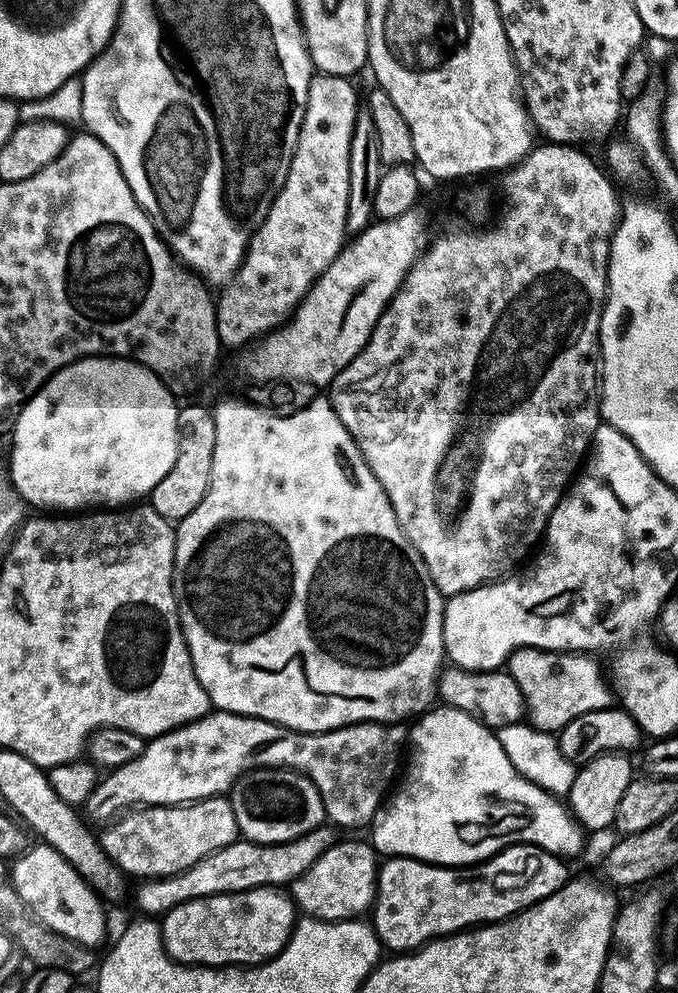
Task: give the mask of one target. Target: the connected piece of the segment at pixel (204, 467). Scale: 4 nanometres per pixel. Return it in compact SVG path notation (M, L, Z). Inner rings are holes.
M188 404L176 413L178 422L178 446L174 466L166 470L166 478L154 486L150 494L150 507L162 518L179 522L202 502L206 490L210 486L210 470L214 466L214 418L212 408L203 408L200 404Z

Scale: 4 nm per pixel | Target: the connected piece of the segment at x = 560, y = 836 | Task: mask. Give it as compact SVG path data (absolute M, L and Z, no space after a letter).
M439 707L423 713L411 725L410 747L402 772L404 785L387 797L378 819L370 828L370 843L377 853L384 858L409 856L427 864L445 866L475 866L512 844L537 844L561 858L578 855L584 848L585 833L568 829L570 812L565 801L518 774L510 758L506 758L506 750L502 750L502 742L498 742L495 731L481 720L457 708Z

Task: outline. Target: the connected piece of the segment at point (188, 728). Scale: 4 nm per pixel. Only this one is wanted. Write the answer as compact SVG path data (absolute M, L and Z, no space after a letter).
M209 710L194 722L183 724L181 728L175 728L161 736L151 737L145 743L142 754L126 761L122 766L111 769L105 775L108 776L105 780L104 777L97 779L96 788L86 801L86 816L93 825L104 826L137 806L169 808L172 804L190 804L194 800L231 793L236 779L256 768L292 768L310 778L310 782L314 782L324 803L324 815L329 821L333 820L331 823L337 829L360 828L363 824L371 825L377 819L393 787L392 779L395 776L397 779L401 771L405 752L406 728L400 722L348 724L345 728L335 728L332 732L295 732L293 728L266 722L262 718Z

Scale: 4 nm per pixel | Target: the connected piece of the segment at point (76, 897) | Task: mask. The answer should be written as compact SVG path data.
M36 842L27 852L15 857L11 864L10 882L18 898L22 898L37 920L50 930L90 949L95 949L96 944L103 942L108 932L108 920L104 917L105 905L97 891L81 878L78 870L66 862L66 858L62 858L62 854L58 854L58 850L43 842Z

